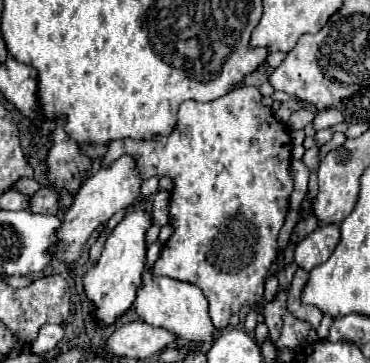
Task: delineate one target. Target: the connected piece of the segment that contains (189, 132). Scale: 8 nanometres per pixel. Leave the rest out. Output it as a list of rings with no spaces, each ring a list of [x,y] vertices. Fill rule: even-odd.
[[[244,85],[244,87],[238,87],[238,89],[230,91],[230,93],[226,93],[224,97],[214,99],[214,101],[208,101],[208,103],[184,101],[180,105],[180,111],[178,111],[178,123],[176,123],[174,131],[168,137],[154,137],[150,141],[138,141],[138,139],[118,139],[118,141],[112,141],[108,145],[108,151],[106,151],[104,159],[102,159],[102,167],[110,167],[110,163],[114,163],[114,159],[120,159],[122,155],[134,155],[134,159],[138,159],[138,173],[168,175],[172,179],[174,189],[170,193],[170,219],[172,219],[170,223],[174,227],[174,233],[166,241],[162,253],[160,253],[160,257],[158,257],[158,261],[154,265],[154,273],[198,285],[204,291],[206,299],[210,301],[210,319],[212,319],[212,325],[216,327],[216,331],[222,331],[228,325],[232,313],[238,313],[244,305],[254,305],[262,297],[264,279],[268,275],[270,265],[276,259],[276,239],[278,239],[280,229],[284,227],[284,219],[288,215],[288,201],[290,201],[290,195],[294,191],[294,177],[292,177],[292,171],[290,171],[292,137],[290,137],[288,127],[284,123],[280,123],[272,115],[272,109],[270,107],[262,105],[262,93],[260,93],[258,87],[246,87]]]

